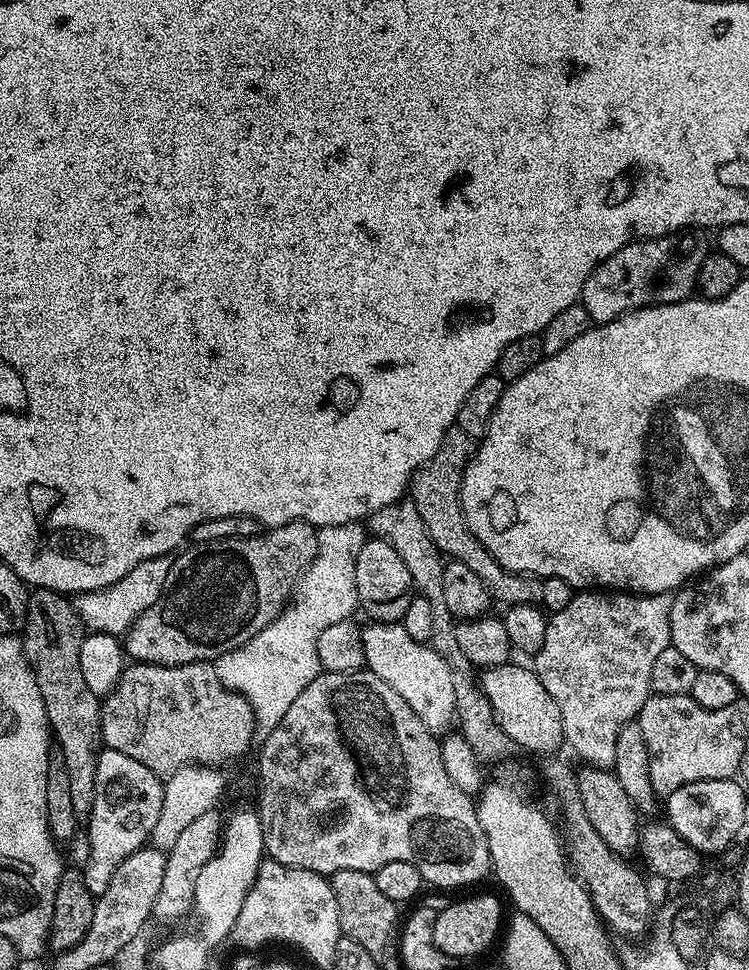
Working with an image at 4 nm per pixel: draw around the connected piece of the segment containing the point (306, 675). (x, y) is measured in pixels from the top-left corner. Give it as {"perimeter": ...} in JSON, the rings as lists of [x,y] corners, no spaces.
{"perimeter":[[[360,522],[319,529],[316,533],[316,557],[297,580],[290,603],[284,607],[284,611],[274,618],[274,622],[270,622],[270,626],[254,634],[250,642],[238,646],[233,652],[216,657],[214,663],[218,678],[227,688],[233,688],[248,699],[261,733],[267,734],[274,726],[278,726],[286,710],[290,710],[290,702],[294,702],[294,698],[298,698],[298,694],[302,694],[302,690],[306,690],[306,686],[310,686],[310,682],[314,682],[314,678],[320,675],[322,669],[318,662],[318,634],[322,634],[326,626],[334,626],[334,622],[349,619],[353,615],[351,612],[357,611],[354,566],[358,562],[358,550],[362,550],[365,539],[366,528]]]}

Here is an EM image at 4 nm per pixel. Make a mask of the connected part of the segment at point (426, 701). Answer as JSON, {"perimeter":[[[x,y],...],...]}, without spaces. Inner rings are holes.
{"perimeter":[[[372,622],[361,631],[364,647],[364,663],[386,686],[390,686],[418,714],[418,718],[434,734],[443,733],[453,727],[456,718],[454,698],[454,676],[447,662],[428,644],[420,644],[406,634],[403,623]]]}

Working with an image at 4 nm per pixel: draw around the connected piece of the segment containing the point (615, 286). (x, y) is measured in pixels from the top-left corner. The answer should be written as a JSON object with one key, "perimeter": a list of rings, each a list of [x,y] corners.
{"perimeter":[[[688,230],[681,236],[657,236],[655,240],[637,238],[603,260],[586,278],[580,295],[589,321],[593,325],[605,324],[639,308],[677,304],[689,299],[696,288],[698,270],[706,255],[704,240],[700,236],[703,235]]]}

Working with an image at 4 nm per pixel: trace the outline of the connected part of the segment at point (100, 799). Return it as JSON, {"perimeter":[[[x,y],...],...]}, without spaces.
{"perimeter":[[[105,747],[98,758],[94,790],[97,793],[96,810],[92,821],[92,832],[88,835],[88,865],[82,868],[84,881],[93,897],[101,896],[110,886],[110,878],[118,865],[134,850],[149,843],[154,822],[162,810],[164,785],[142,762],[122,754],[118,750]]]}

